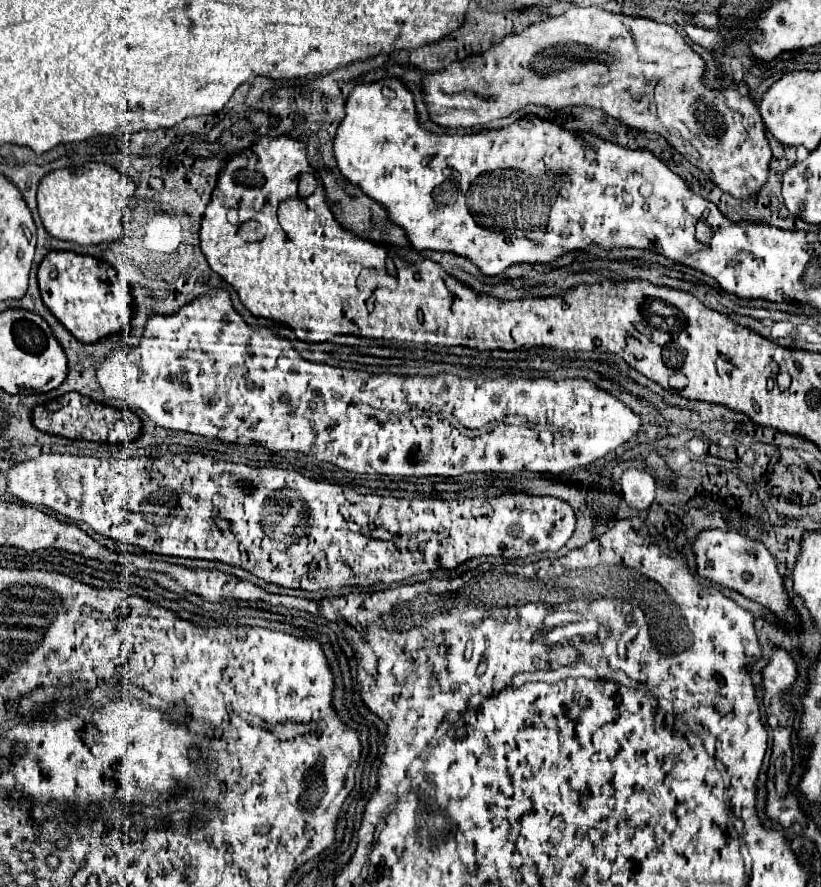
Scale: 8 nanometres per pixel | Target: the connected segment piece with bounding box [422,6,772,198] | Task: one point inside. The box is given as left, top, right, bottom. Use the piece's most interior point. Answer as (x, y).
(578, 58)

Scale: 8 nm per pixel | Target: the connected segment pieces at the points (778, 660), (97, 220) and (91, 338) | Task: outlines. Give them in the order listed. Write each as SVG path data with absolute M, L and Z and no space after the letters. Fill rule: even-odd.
M772 646L772 656L768 664L762 668L762 690L766 700L770 700L770 706L772 700L794 682L794 678L796 678L796 664L792 656L784 648Z
M86 162L80 170L48 172L38 184L38 212L48 234L78 244L114 242L122 236L122 216L132 202L136 184L116 166Z
M76 252L46 254L46 258L42 260L42 264L38 268L38 284L40 284L40 294L42 294L46 308L80 342L96 342L108 334L126 332L130 328L130 318L132 318L132 290L130 290L130 286L126 284L126 294L124 294L118 272L112 266L102 264L100 260L96 260L92 256L84 256L84 254L76 254Z

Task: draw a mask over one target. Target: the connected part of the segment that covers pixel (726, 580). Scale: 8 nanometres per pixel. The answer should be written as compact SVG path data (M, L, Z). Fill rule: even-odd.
M702 530L694 544L692 544L694 560L696 560L696 574L700 580L708 580L714 584L720 584L724 588L730 588L766 608L770 608L776 616L784 618L788 624L798 628L794 610L790 608L788 596L784 592L782 576L776 570L774 556L760 544L754 542L736 530Z

